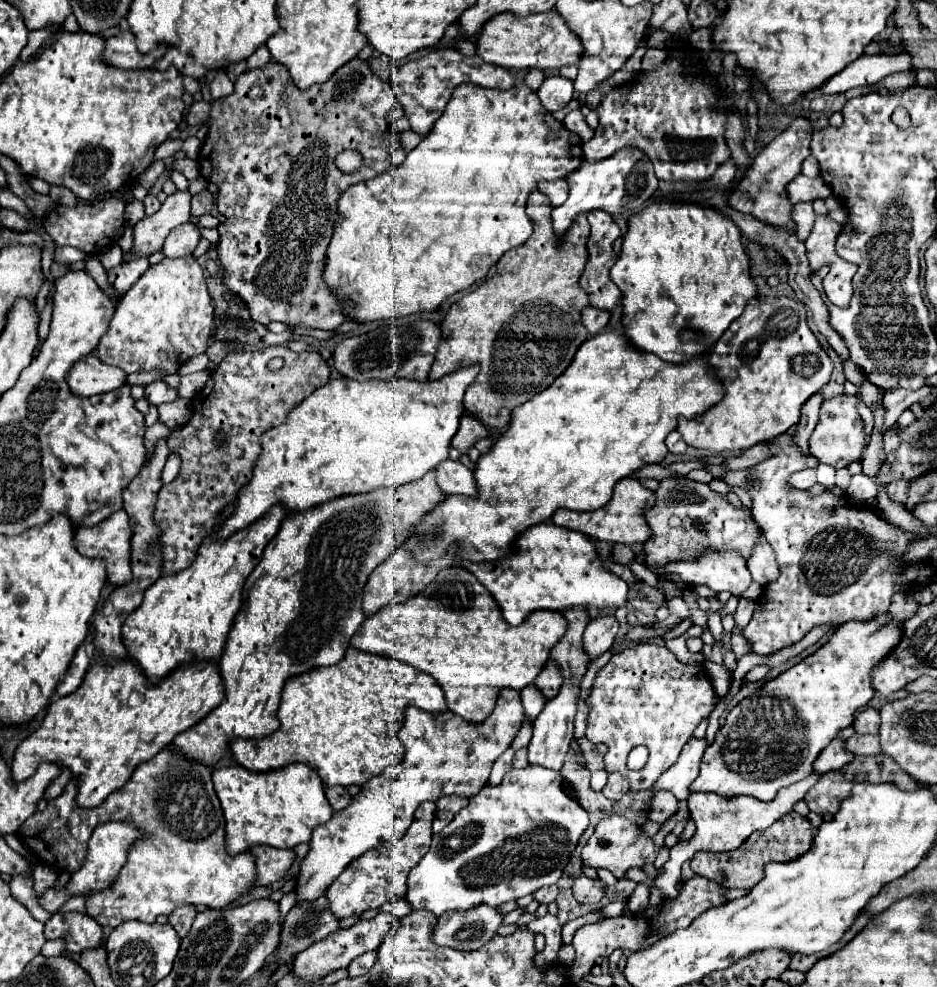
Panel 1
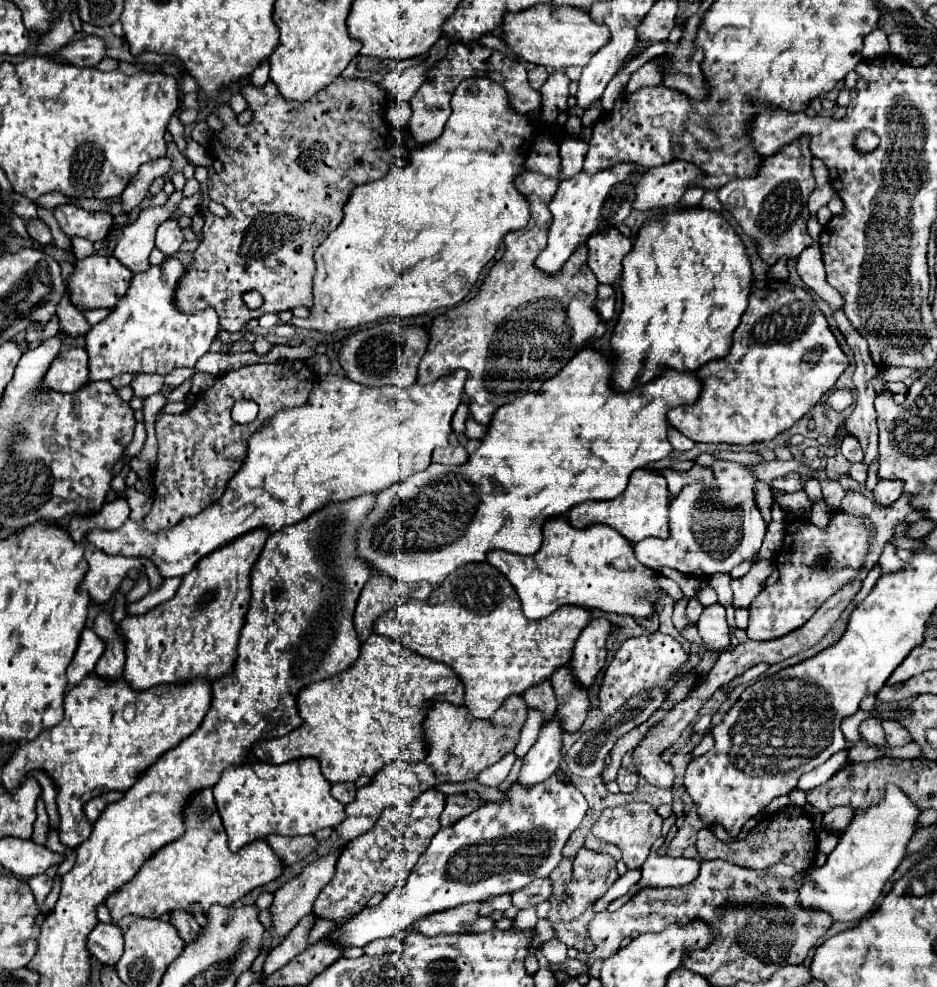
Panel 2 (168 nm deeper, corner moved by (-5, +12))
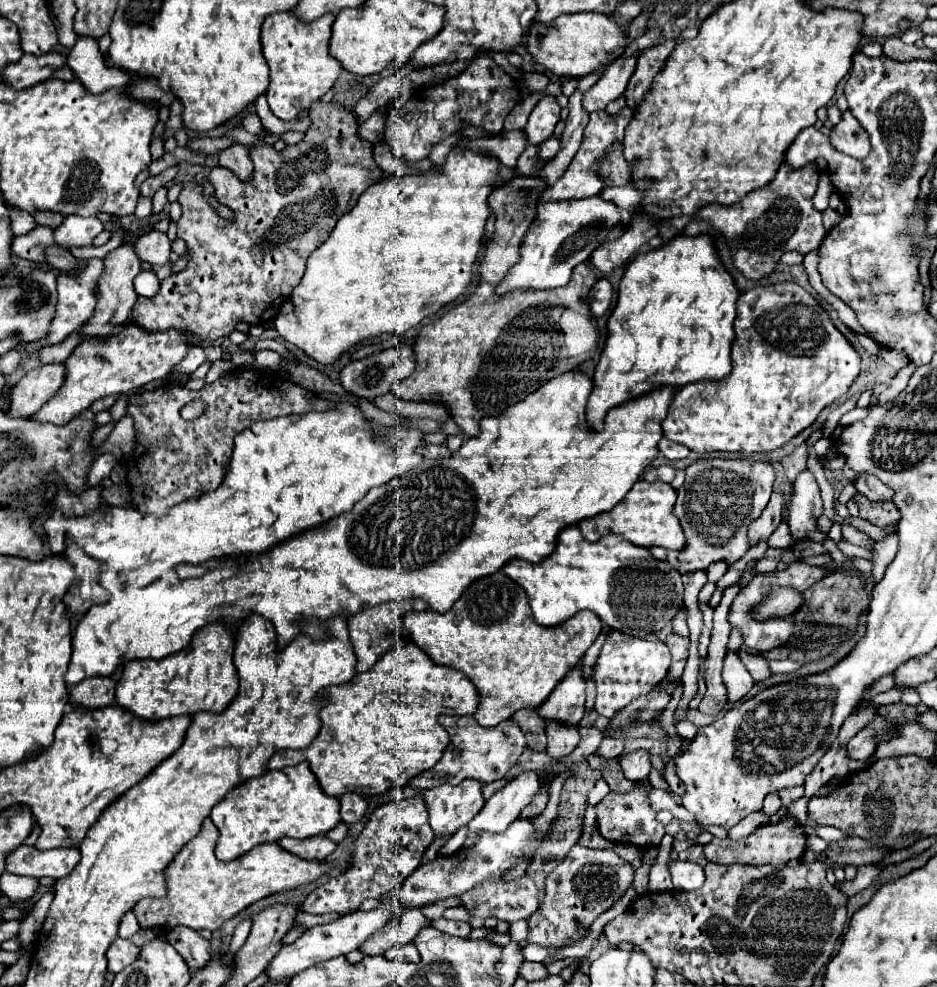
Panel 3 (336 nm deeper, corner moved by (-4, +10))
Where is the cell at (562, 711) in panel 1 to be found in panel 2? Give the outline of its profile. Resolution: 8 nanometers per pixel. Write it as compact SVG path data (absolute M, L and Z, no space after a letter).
M557 719L551 723L545 723L541 727L537 743L529 749L529 753L523 759L523 767L519 771L517 783L523 789L531 789L535 783L543 783L549 779L561 761L561 739L563 739L563 729L557 725Z

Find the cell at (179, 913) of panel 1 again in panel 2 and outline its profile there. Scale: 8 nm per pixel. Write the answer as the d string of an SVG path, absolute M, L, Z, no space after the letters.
M173 911L173 913L171 913L171 925L177 929L179 937L181 937L185 943L193 943L195 937L199 935L199 925L197 925L195 917L183 915L183 911Z

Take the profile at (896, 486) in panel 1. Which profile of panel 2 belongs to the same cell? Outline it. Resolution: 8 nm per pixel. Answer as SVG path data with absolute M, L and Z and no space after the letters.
M881 479L877 483L877 487L873 489L873 497L875 497L875 503L881 505L881 507L889 507L891 503L895 503L903 493L903 483L899 481L885 481Z

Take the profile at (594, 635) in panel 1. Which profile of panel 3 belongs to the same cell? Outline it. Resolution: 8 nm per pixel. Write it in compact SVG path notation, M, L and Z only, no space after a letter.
M582 665L550 693L546 705L540 705L540 715L546 719L556 719L562 723L578 725L584 715L584 701L586 701L586 679L582 677Z

